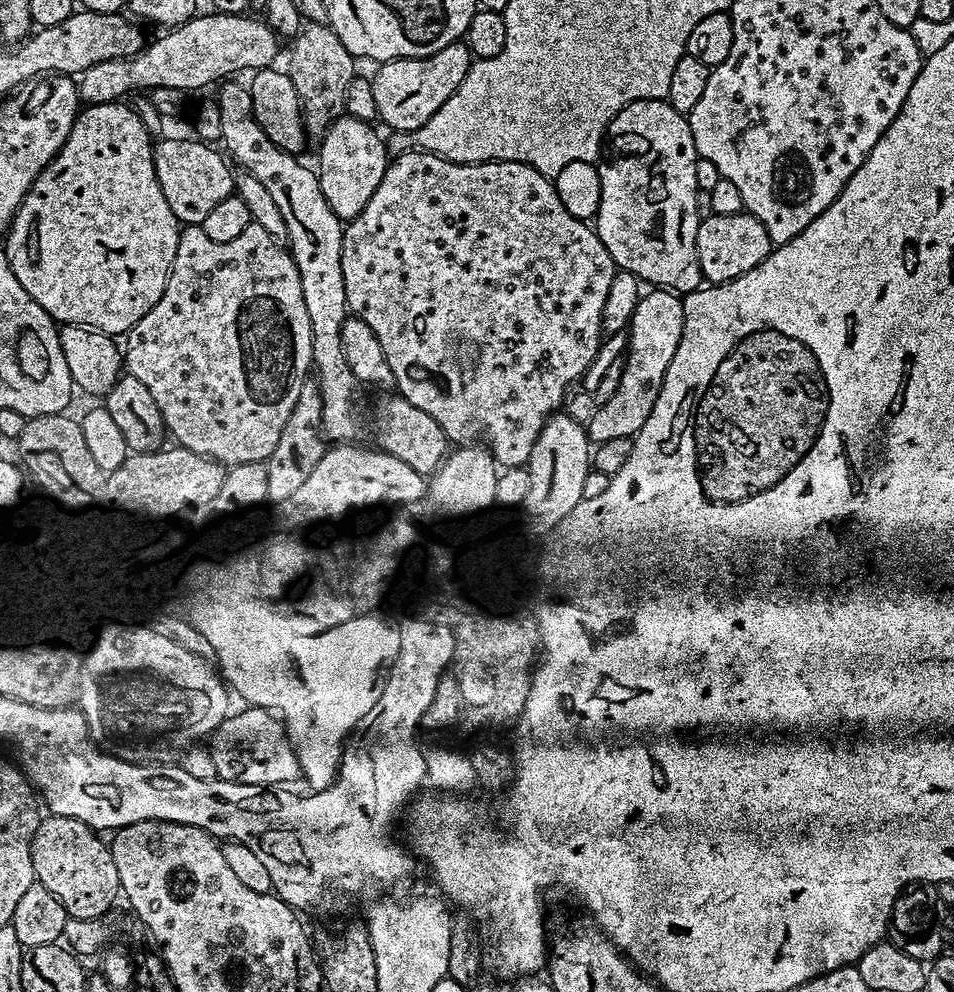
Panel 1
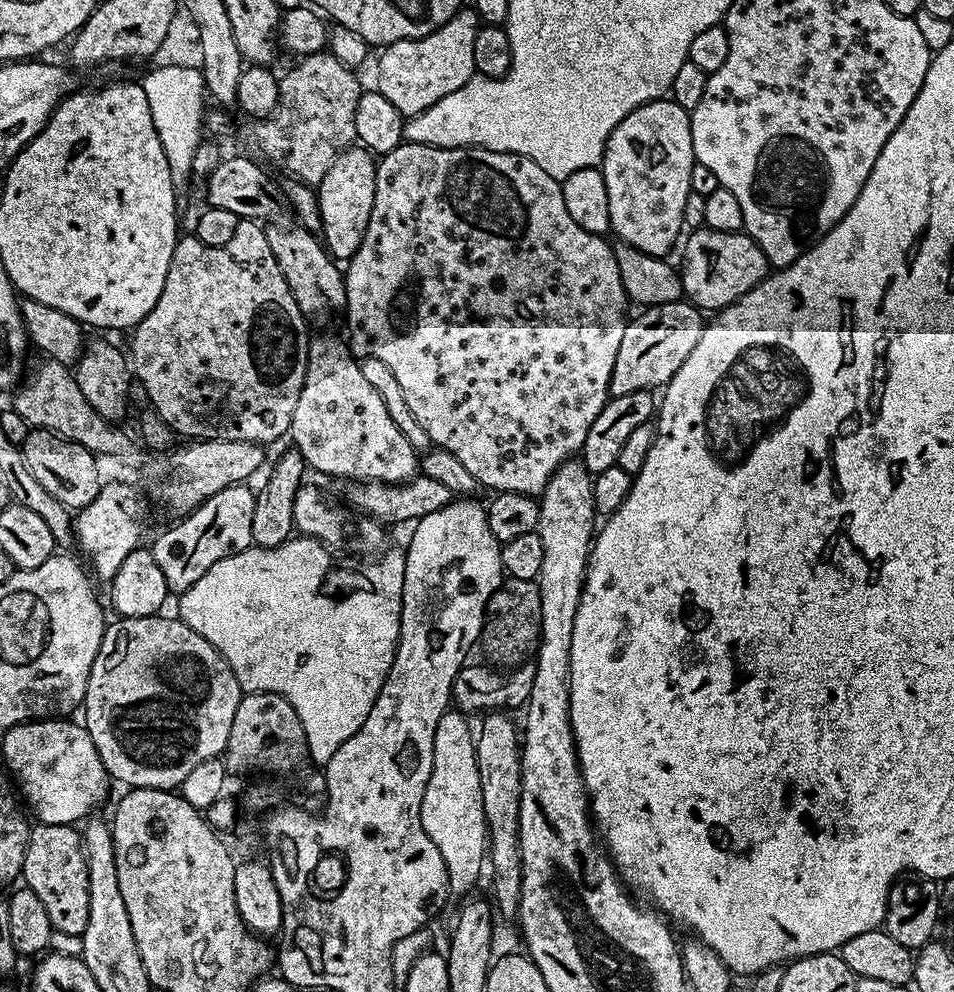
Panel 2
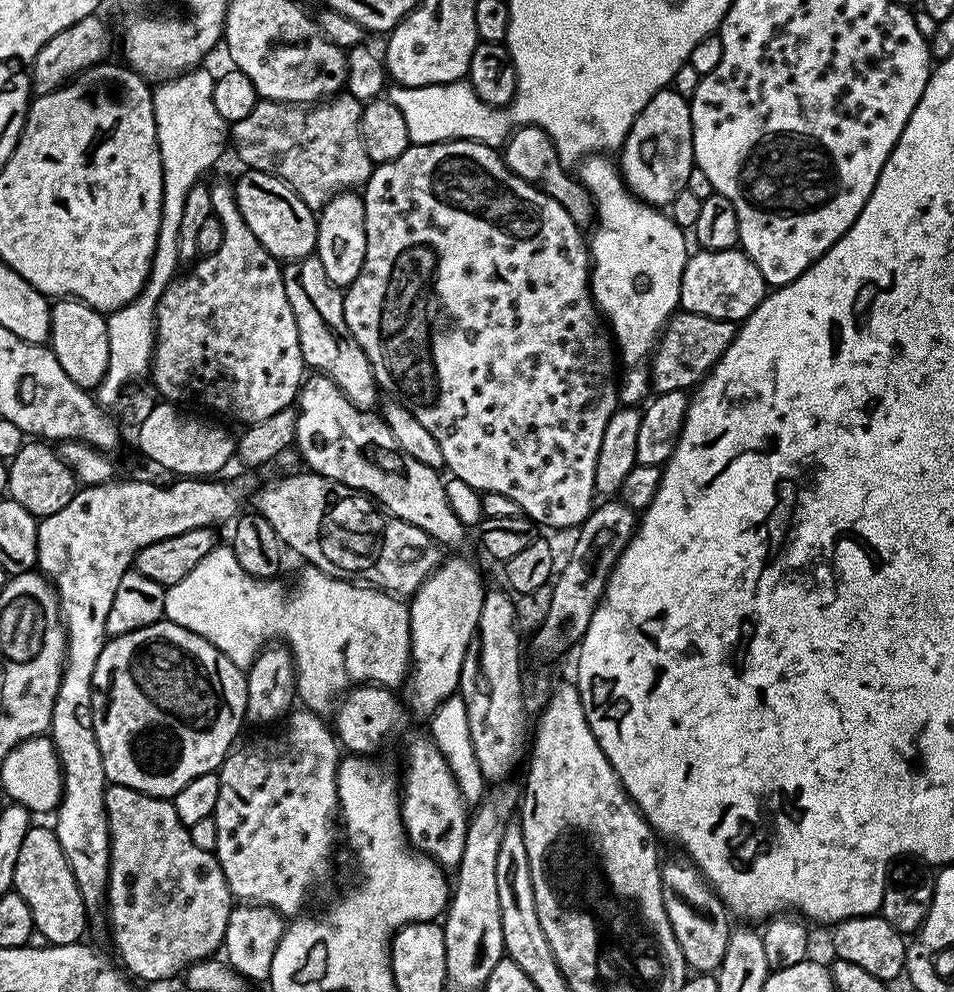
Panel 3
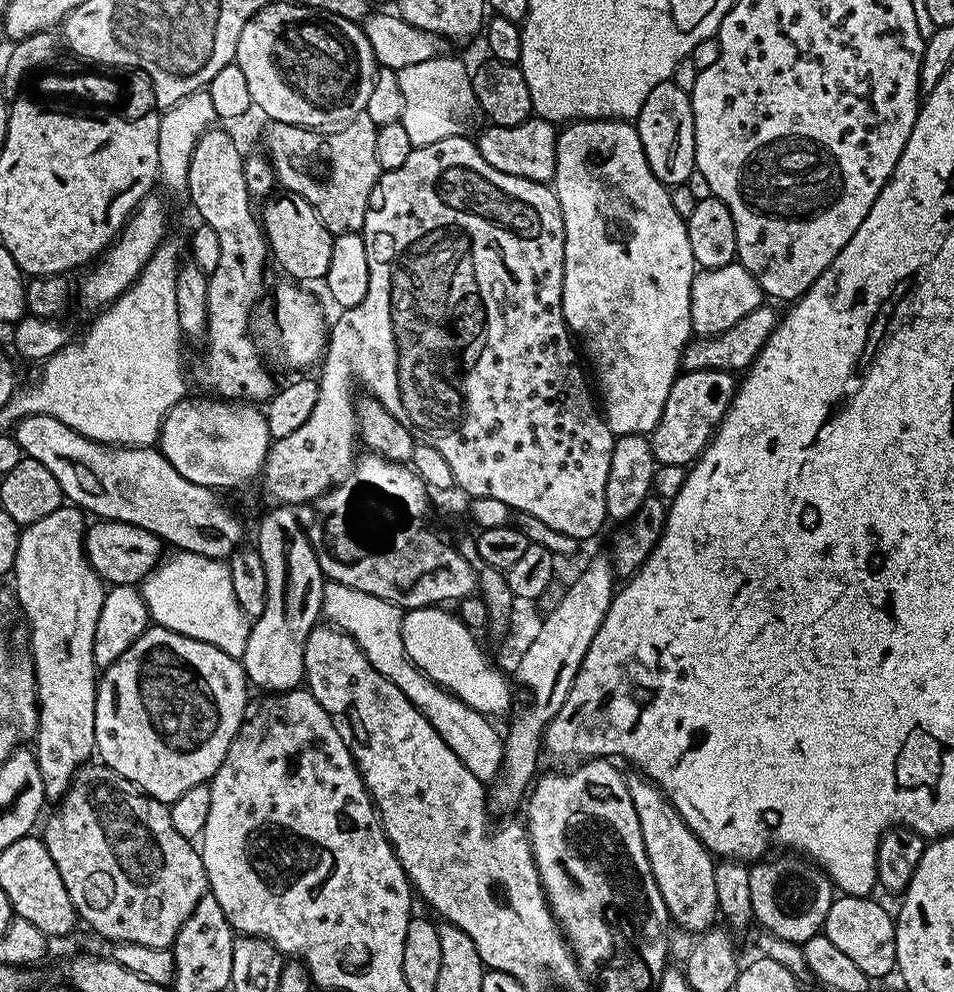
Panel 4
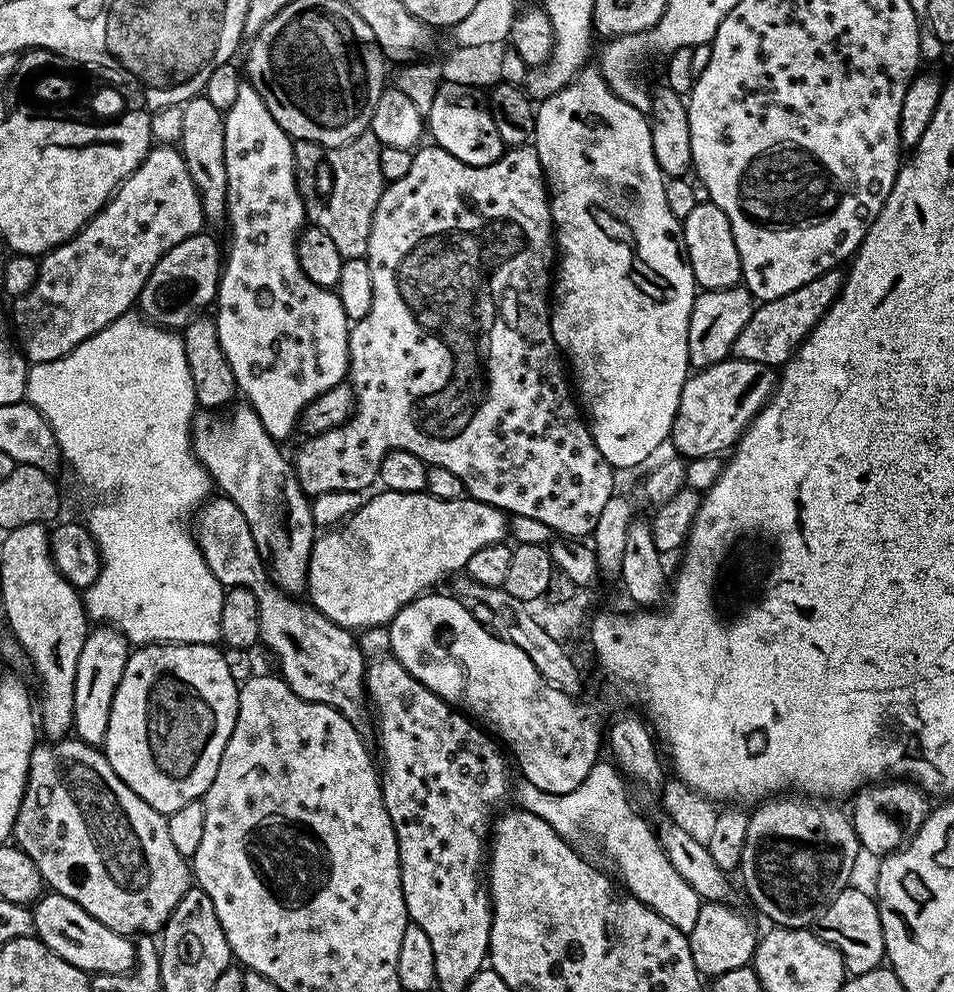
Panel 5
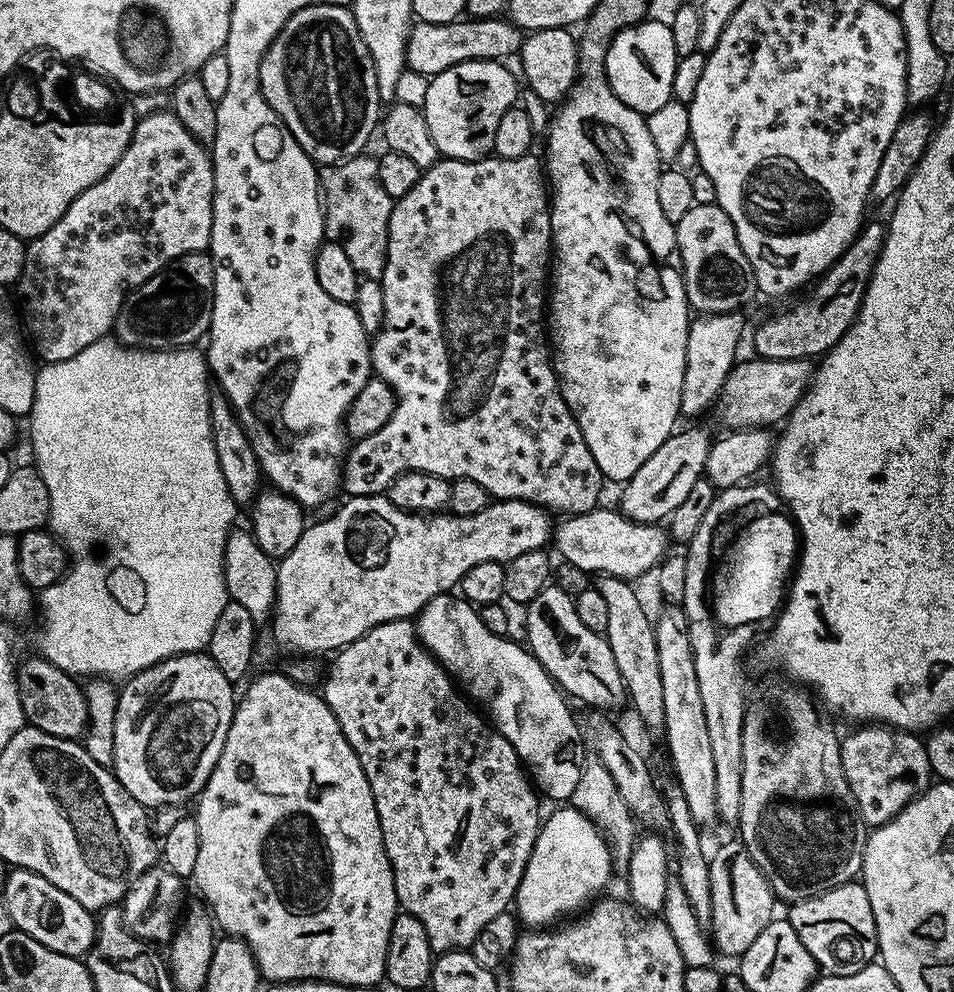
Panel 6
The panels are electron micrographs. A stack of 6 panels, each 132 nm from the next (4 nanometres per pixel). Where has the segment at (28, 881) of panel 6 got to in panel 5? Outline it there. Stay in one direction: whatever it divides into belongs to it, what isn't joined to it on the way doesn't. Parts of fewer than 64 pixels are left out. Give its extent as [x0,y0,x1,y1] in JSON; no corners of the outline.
[31,891,136,974]

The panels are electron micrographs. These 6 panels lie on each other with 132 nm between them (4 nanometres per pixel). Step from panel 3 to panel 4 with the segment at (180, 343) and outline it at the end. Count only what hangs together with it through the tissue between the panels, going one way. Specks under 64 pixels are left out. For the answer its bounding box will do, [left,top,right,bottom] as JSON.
[186,126,278,402]

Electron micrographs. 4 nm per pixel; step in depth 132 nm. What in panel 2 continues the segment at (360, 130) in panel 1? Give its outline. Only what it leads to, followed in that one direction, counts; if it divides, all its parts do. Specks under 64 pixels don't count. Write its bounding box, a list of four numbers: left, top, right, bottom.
[318,146,377,262]

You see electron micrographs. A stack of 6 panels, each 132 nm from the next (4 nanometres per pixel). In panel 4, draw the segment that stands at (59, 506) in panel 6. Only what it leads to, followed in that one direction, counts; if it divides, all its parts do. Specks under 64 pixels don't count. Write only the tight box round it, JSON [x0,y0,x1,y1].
[7,238,250,658]

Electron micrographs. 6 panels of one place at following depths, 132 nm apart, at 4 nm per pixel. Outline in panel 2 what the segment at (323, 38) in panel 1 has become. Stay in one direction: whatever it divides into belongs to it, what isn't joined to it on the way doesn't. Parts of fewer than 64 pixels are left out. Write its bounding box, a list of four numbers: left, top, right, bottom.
[248,52,362,186]

